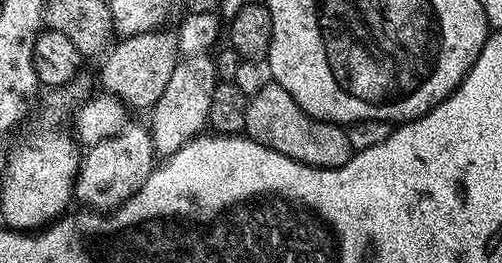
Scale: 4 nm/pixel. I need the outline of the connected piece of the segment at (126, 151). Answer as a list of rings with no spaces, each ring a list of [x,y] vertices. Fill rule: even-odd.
[[[129,121],[116,135],[83,151],[78,171],[78,198],[97,212],[115,210],[146,182],[157,157],[152,146],[152,131],[147,125]]]

